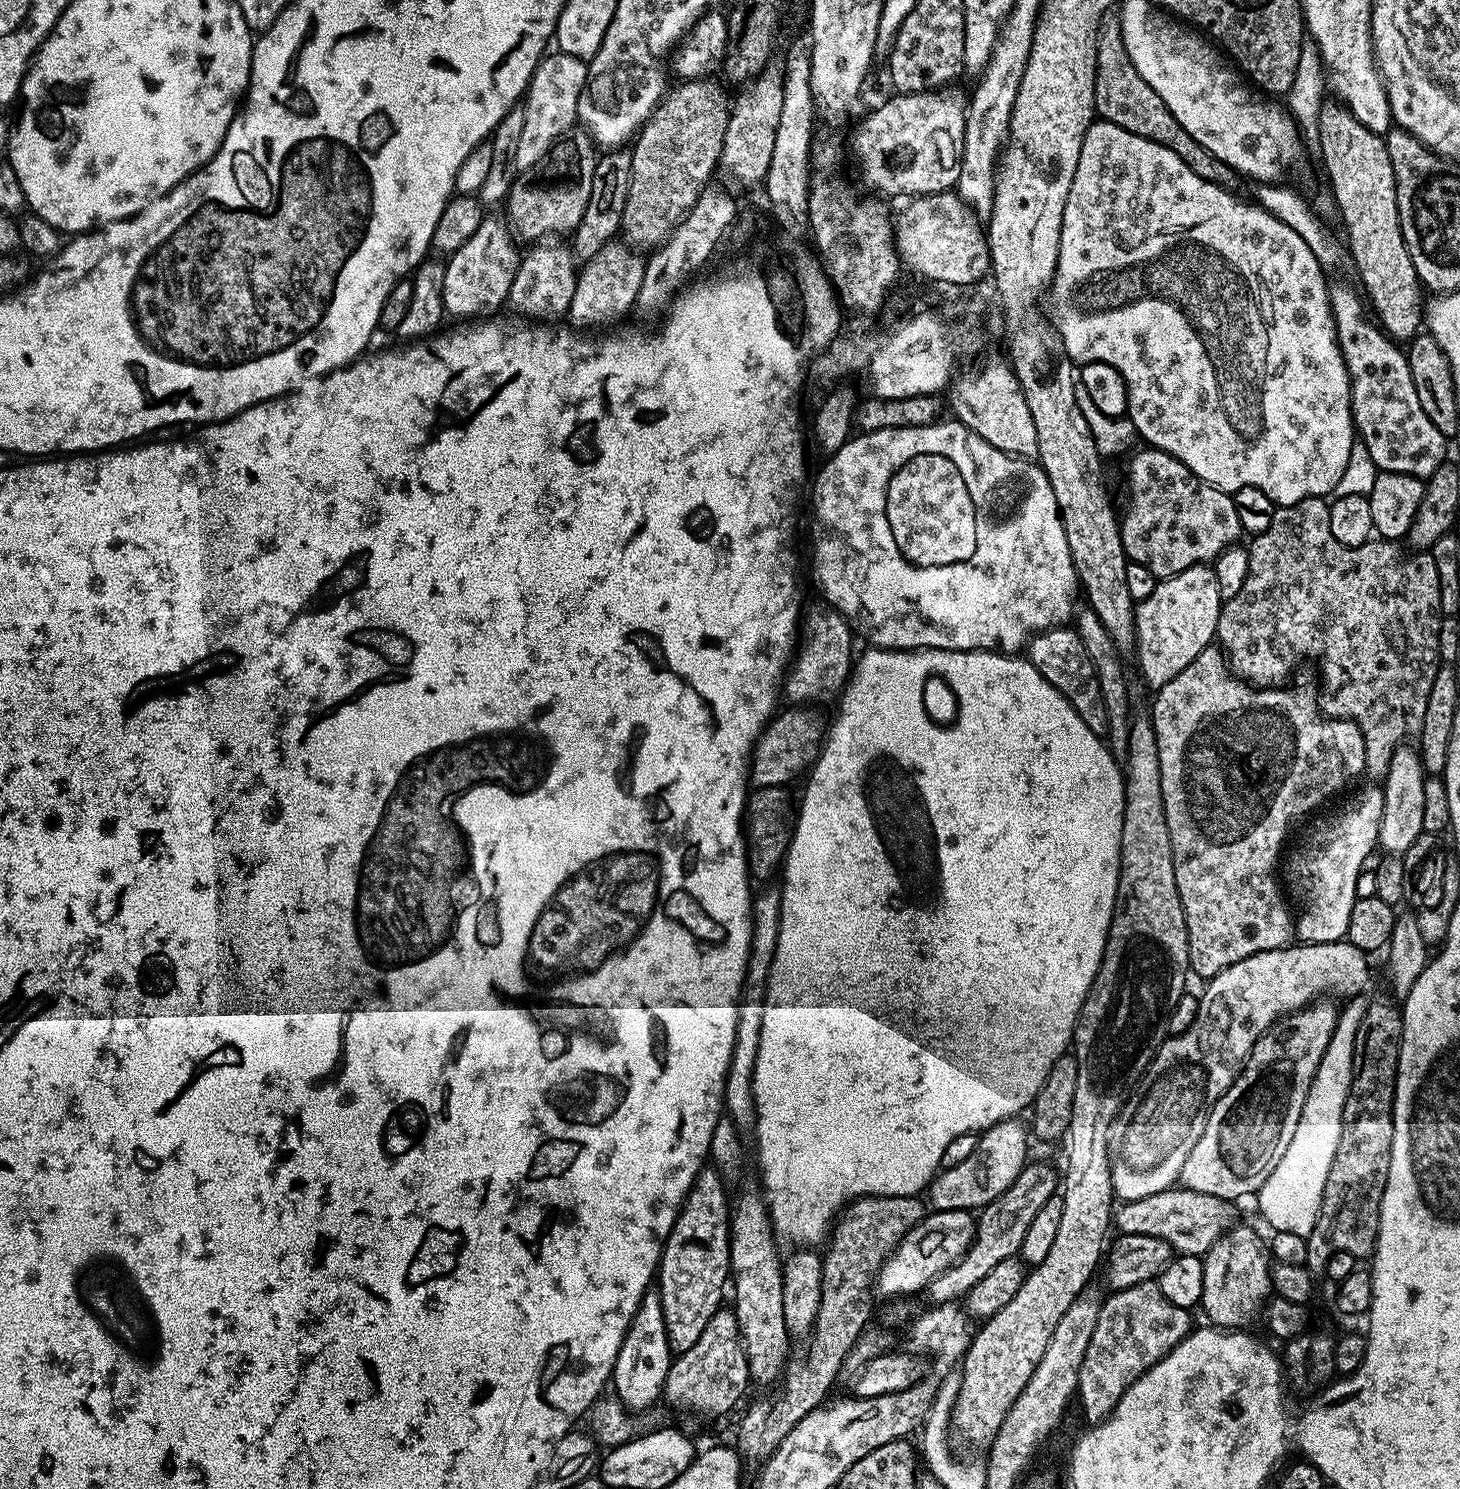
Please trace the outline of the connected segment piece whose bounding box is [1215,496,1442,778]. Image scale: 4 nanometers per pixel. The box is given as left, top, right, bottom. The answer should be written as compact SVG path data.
M1311 496L1297 504L1285 504L1277 507L1270 526L1255 537L1253 544L1247 545L1248 569L1246 582L1242 582L1242 590L1234 594L1234 598L1223 601L1220 606L1220 617L1216 627L1215 639L1222 645L1226 663L1235 675L1258 688L1280 686L1296 668L1299 660L1312 656L1315 652L1324 652L1324 661L1320 664L1320 676L1324 679L1324 688L1328 692L1320 692L1318 704L1323 715L1337 720L1353 720L1362 730L1362 738L1366 742L1366 762L1364 767L1367 775L1383 778L1387 774L1394 752L1409 738L1408 732L1419 733L1422 718L1426 718L1426 702L1430 699L1430 686L1434 686L1434 674L1442 667L1438 650L1438 630L1442 613L1440 611L1440 583L1438 582L1438 566L1434 562L1431 551L1416 550L1404 560L1400 553L1400 544L1383 538L1373 538L1358 548L1351 548L1330 534L1330 504L1327 499Z

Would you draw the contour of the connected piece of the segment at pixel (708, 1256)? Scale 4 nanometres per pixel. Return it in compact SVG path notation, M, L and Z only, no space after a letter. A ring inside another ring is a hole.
M711 1167L701 1168L696 1175L660 1254L658 1291L662 1318L668 1344L676 1354L690 1350L690 1346L698 1342L702 1330L706 1330L706 1322L721 1311L724 1283L727 1285L730 1280L730 1196L728 1200L723 1178Z

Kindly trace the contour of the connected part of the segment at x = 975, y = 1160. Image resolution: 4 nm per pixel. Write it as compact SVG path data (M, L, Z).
M1020 1118L1003 1120L992 1128L986 1128L979 1133L974 1151L970 1153L970 1158L965 1158L963 1162L958 1162L958 1166L950 1166L937 1171L936 1175L933 1176L931 1184L926 1189L927 1203L937 1212L945 1212L946 1210L967 1212L984 1208L987 1204L999 1198L1011 1184L1016 1182L1016 1179L1020 1177L1020 1171L1026 1167L1024 1158L1028 1154L1028 1136L1030 1140L1030 1132L1026 1127L1025 1121L1024 1124L1022 1121L1023 1119Z

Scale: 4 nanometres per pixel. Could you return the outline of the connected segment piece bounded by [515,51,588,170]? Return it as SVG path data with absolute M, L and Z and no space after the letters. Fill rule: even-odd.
M557 51L555 55L548 54L541 59L522 100L525 117L515 162L520 170L535 168L555 146L556 141L577 123L578 98L588 77L588 65L562 51Z

